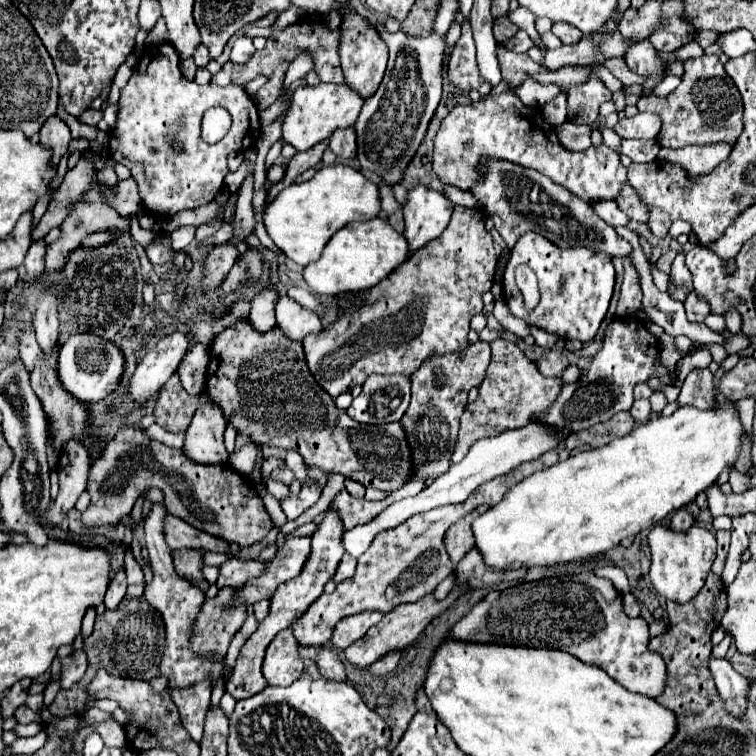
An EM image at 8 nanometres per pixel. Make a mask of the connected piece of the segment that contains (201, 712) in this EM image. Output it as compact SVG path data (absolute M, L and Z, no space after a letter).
M205 680L195 684L189 690L173 690L173 700L179 708L181 722L195 742L201 742L201 736L203 736L209 698L211 698L211 684Z

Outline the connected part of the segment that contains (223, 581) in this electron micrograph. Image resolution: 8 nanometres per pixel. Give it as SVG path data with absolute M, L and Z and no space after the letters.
M237 558L227 560L225 564L221 564L221 572L219 572L219 580L217 586L235 586L235 588L243 588L251 578L259 578L259 574L267 572L267 564L261 560L253 560L253 562L241 562Z

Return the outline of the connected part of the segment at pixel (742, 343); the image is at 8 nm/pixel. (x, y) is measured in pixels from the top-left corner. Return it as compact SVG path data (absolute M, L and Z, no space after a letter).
M727 328L723 332L719 332L723 336L723 346L729 354L737 354L741 350L745 350L749 346L749 338L745 338L743 334L731 334Z

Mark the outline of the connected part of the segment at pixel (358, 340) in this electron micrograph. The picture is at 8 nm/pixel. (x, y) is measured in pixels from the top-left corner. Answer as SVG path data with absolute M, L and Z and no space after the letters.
M455 206L453 218L445 232L427 242L427 246L415 250L411 258L399 266L391 276L365 292L339 294L339 310L343 312L335 322L323 328L319 334L307 334L303 338L309 370L315 380L337 398L343 392L351 392L353 386L363 384L369 374L403 374L411 376L431 354L453 354L469 346L467 332L471 316L483 310L481 294L493 286L497 256L493 250L491 234L485 230L485 216L475 208Z

